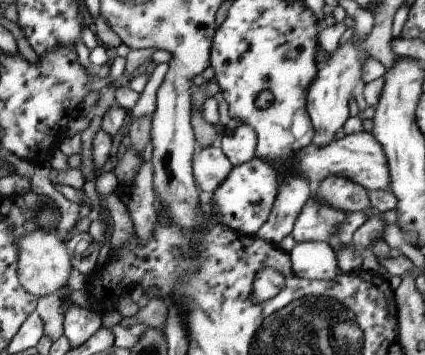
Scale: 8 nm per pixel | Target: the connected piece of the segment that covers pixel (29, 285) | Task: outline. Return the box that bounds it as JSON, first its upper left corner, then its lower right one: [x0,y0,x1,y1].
[17,228,70,298]

